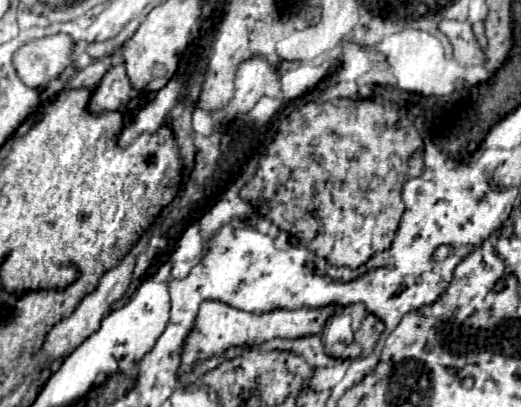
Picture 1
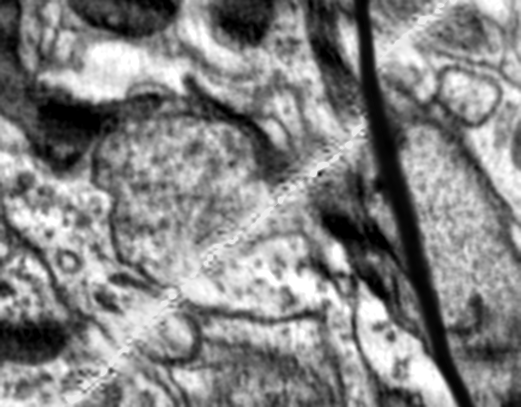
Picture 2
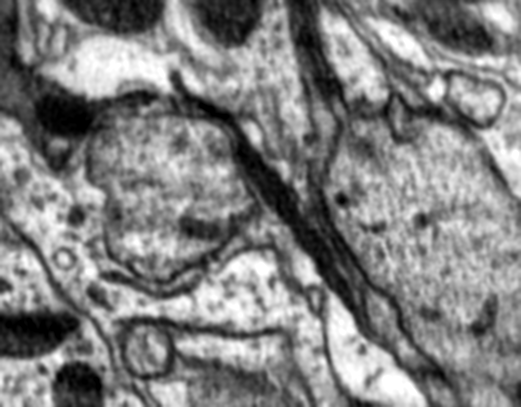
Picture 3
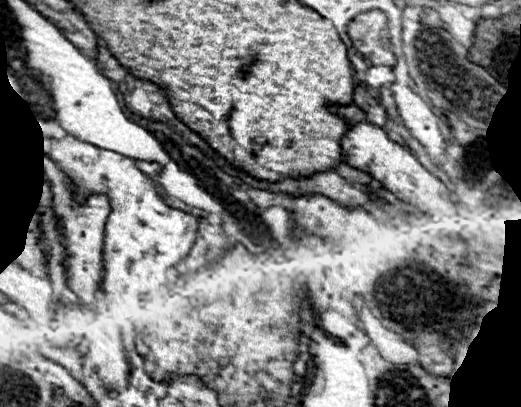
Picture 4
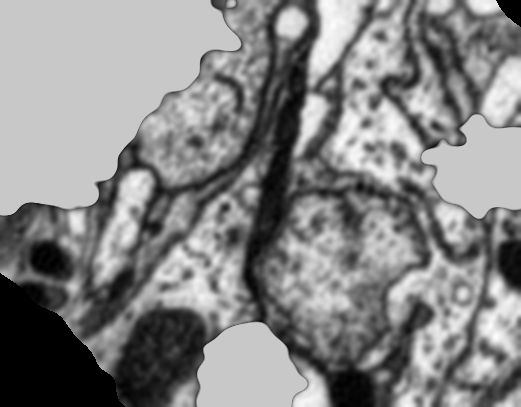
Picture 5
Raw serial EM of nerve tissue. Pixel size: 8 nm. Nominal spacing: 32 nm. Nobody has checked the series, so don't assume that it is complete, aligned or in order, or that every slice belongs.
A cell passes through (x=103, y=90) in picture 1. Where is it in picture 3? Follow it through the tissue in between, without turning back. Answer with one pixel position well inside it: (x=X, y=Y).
(x=397, y=115)

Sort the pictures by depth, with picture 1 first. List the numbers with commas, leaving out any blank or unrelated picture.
1, 2, 3, 4, 5

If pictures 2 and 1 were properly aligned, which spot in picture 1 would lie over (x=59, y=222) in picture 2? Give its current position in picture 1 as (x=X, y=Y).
(x=451, y=215)

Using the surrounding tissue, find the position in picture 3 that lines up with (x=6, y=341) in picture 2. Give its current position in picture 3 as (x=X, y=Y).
(x=5, y=336)

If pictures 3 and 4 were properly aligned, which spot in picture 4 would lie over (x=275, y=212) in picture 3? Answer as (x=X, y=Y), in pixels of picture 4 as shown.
(x=231, y=219)

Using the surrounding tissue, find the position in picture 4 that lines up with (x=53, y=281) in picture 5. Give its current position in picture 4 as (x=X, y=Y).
(x=488, y=180)

